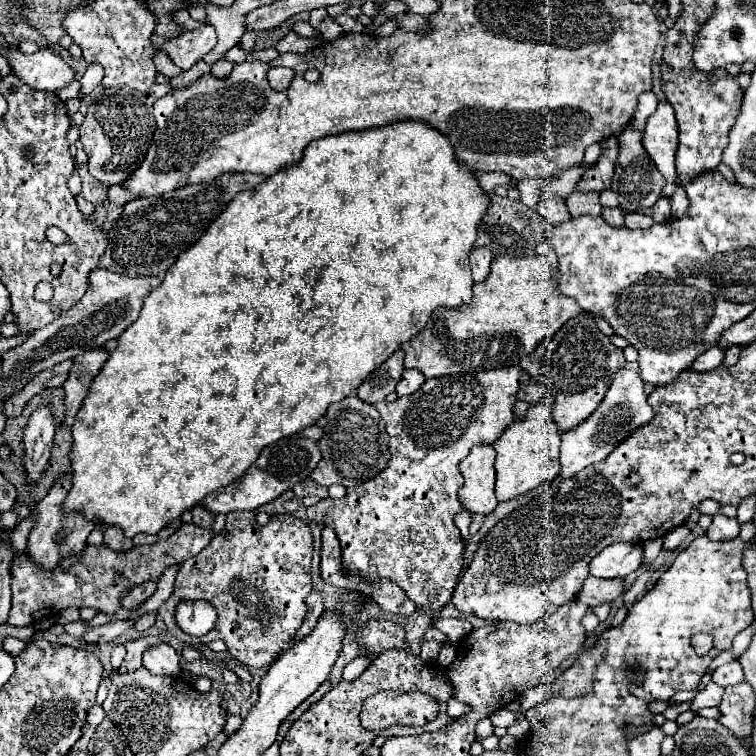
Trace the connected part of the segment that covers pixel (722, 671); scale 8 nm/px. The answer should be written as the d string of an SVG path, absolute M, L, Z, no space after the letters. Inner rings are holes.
M731 661L727 665L721 665L713 671L713 683L727 687L727 685L735 685L743 681L743 669L739 665L739 661Z

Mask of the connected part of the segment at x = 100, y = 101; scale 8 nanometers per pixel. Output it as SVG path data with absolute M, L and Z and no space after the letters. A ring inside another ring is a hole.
M157 83L149 93L139 93L127 87L113 87L103 89L93 97L93 103L89 105L85 121L81 125L81 143L85 153L89 155L89 173L99 183L109 187L119 185L143 163L143 157L147 155L151 137L155 133L153 103L167 91L171 91L169 83Z

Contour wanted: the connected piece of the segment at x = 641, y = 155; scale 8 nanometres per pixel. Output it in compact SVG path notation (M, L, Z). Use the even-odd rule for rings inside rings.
M627 125L627 129L623 129L623 133L619 133L617 139L619 139L619 159L615 165L611 189L619 195L619 207L623 211L633 211L637 207L651 207L661 197L661 189L665 187L665 177L659 173L659 169L643 149L639 131Z

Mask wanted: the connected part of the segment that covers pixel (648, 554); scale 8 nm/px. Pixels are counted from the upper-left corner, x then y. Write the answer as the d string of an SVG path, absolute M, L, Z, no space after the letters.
M651 539L651 541L645 541L645 543L643 543L643 549L645 549L645 563L651 563L651 561L659 555L661 545L663 545L661 539Z

